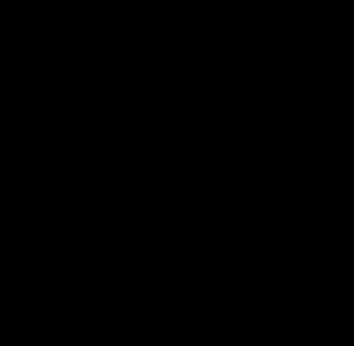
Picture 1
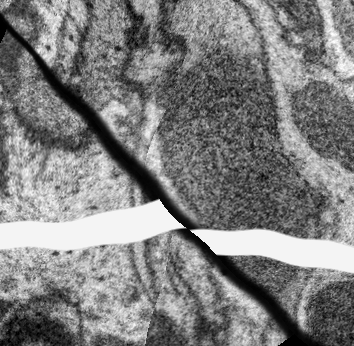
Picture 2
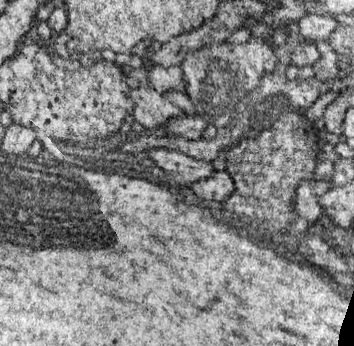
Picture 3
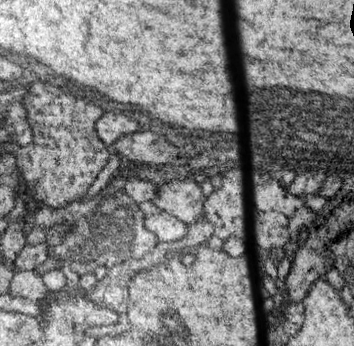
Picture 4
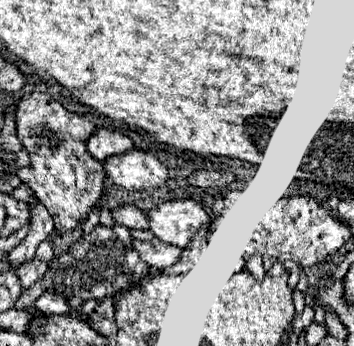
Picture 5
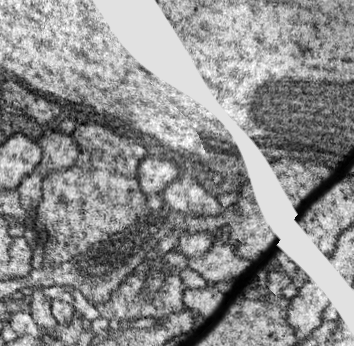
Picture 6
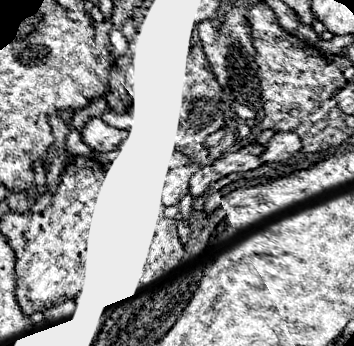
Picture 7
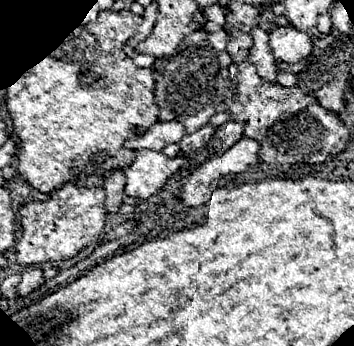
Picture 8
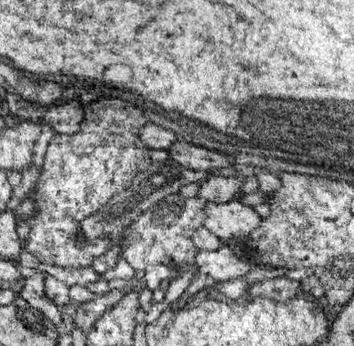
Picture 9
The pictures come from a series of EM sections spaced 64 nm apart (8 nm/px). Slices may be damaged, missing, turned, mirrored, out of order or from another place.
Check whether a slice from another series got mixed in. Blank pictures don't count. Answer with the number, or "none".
2

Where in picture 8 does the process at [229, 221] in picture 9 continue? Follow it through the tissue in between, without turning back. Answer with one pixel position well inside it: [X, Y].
[147, 175]

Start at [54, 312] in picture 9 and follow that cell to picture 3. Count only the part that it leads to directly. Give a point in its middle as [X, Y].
[325, 69]

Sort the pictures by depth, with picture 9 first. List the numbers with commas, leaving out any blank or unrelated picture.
9, 7, 6, 3, 4, 5, 8

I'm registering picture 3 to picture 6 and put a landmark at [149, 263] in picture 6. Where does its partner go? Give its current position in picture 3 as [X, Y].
[217, 114]

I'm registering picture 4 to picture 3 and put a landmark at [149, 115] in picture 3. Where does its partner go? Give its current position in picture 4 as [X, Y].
[189, 194]

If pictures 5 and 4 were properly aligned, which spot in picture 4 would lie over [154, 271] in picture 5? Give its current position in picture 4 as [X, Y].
[158, 243]

